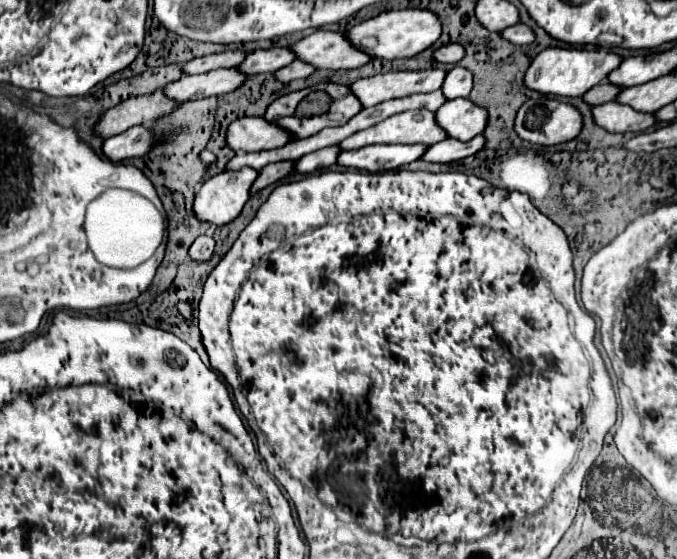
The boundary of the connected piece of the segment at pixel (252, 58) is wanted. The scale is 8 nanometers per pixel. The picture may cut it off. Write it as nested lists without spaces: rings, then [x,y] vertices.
[[[277,47],[277,49],[257,49],[247,55],[245,63],[239,65],[239,69],[247,75],[259,75],[259,73],[275,73],[289,63],[293,63],[297,55],[289,47]]]

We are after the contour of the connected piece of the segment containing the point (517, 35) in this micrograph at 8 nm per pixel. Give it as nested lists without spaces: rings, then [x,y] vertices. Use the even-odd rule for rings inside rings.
[[[517,23],[513,27],[507,27],[503,31],[503,37],[507,37],[507,41],[511,41],[515,45],[531,45],[535,41],[533,29],[527,27],[525,23]]]

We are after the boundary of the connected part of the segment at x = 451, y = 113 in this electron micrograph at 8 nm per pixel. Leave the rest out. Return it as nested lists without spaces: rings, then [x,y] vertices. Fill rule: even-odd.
[[[451,99],[439,111],[439,123],[455,139],[469,141],[487,129],[489,113],[485,107],[475,105],[471,99]]]

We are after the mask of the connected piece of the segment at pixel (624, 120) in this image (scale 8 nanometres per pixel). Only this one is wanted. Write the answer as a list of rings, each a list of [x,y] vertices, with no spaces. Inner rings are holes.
[[[617,101],[595,107],[593,117],[601,127],[605,127],[611,133],[627,133],[627,131],[639,133],[639,131],[645,131],[659,123],[659,121],[655,121],[657,117],[653,113],[641,113],[641,111],[635,111],[633,107],[617,103]]]

